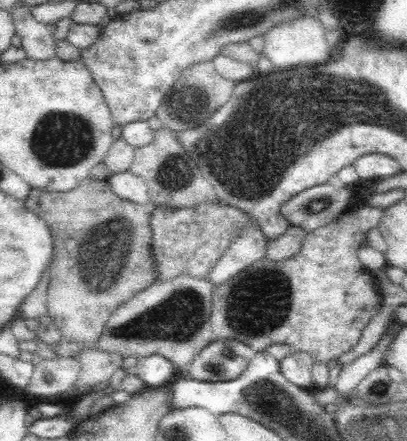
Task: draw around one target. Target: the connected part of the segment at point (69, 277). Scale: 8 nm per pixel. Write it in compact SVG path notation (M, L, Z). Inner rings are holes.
M90 177L85 178L77 187L66 192L52 192L31 188L30 193L31 195L27 195L27 201L25 201L27 209L29 209L29 211L33 211L33 213L37 213L39 218L45 219L47 226L49 226L49 230L51 230L51 237L53 238L53 257L51 257L51 262L47 270L50 273L50 280L47 288L47 310L49 310L49 315L53 318L55 326L57 326L59 331L61 331L61 334L63 334L63 340L71 340L73 342L77 342L77 344L81 344L81 351L77 351L77 355L73 355L73 358L77 358L77 360L79 360L79 364L81 364L81 371L79 371L77 381L75 381L73 387L71 387L69 391L65 391L57 396L49 396L44 399L33 400L34 402L43 400L58 403L62 401L64 397L71 398L79 395L82 397L85 393L91 391L96 383L107 381L116 369L121 368L123 361L122 355L120 353L107 353L106 351L101 351L98 348L98 343L96 343L96 341L99 339L99 335L102 334L103 326L107 323L109 317L113 315L115 309L117 309L122 303L125 303L128 299L131 299L131 296L135 295L138 291L141 291L153 284L156 279L156 275L159 273L157 272L157 266L155 266L154 255L151 256L150 251L150 243L152 242L150 215L156 207L153 206L151 201L149 201L149 203L145 203L145 205L141 205L141 203L133 203L133 201L125 201L115 195L115 192L111 189L108 180L99 180L98 178Z

